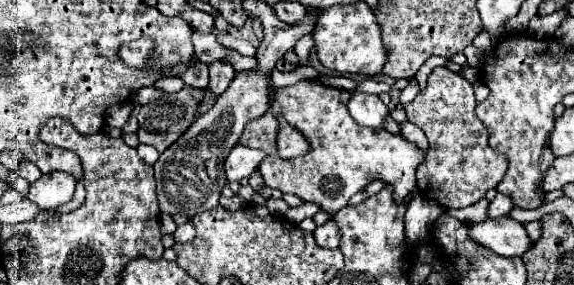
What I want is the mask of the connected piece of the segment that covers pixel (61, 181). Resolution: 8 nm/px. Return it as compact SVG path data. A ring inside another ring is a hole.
M66 172L44 174L34 184L30 184L28 200L42 210L56 210L58 206L72 200L74 186L76 180Z

